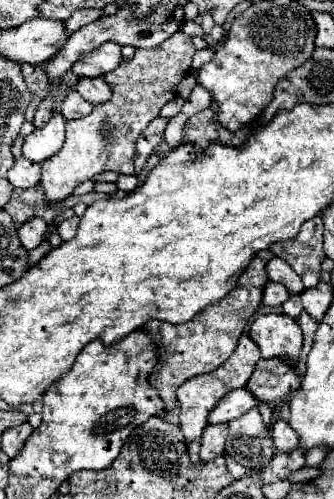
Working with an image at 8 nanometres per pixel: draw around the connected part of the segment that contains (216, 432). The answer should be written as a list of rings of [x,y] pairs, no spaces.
[[[209,424],[201,436],[201,460],[209,462],[223,454],[225,450],[225,436],[227,436],[227,424]]]

